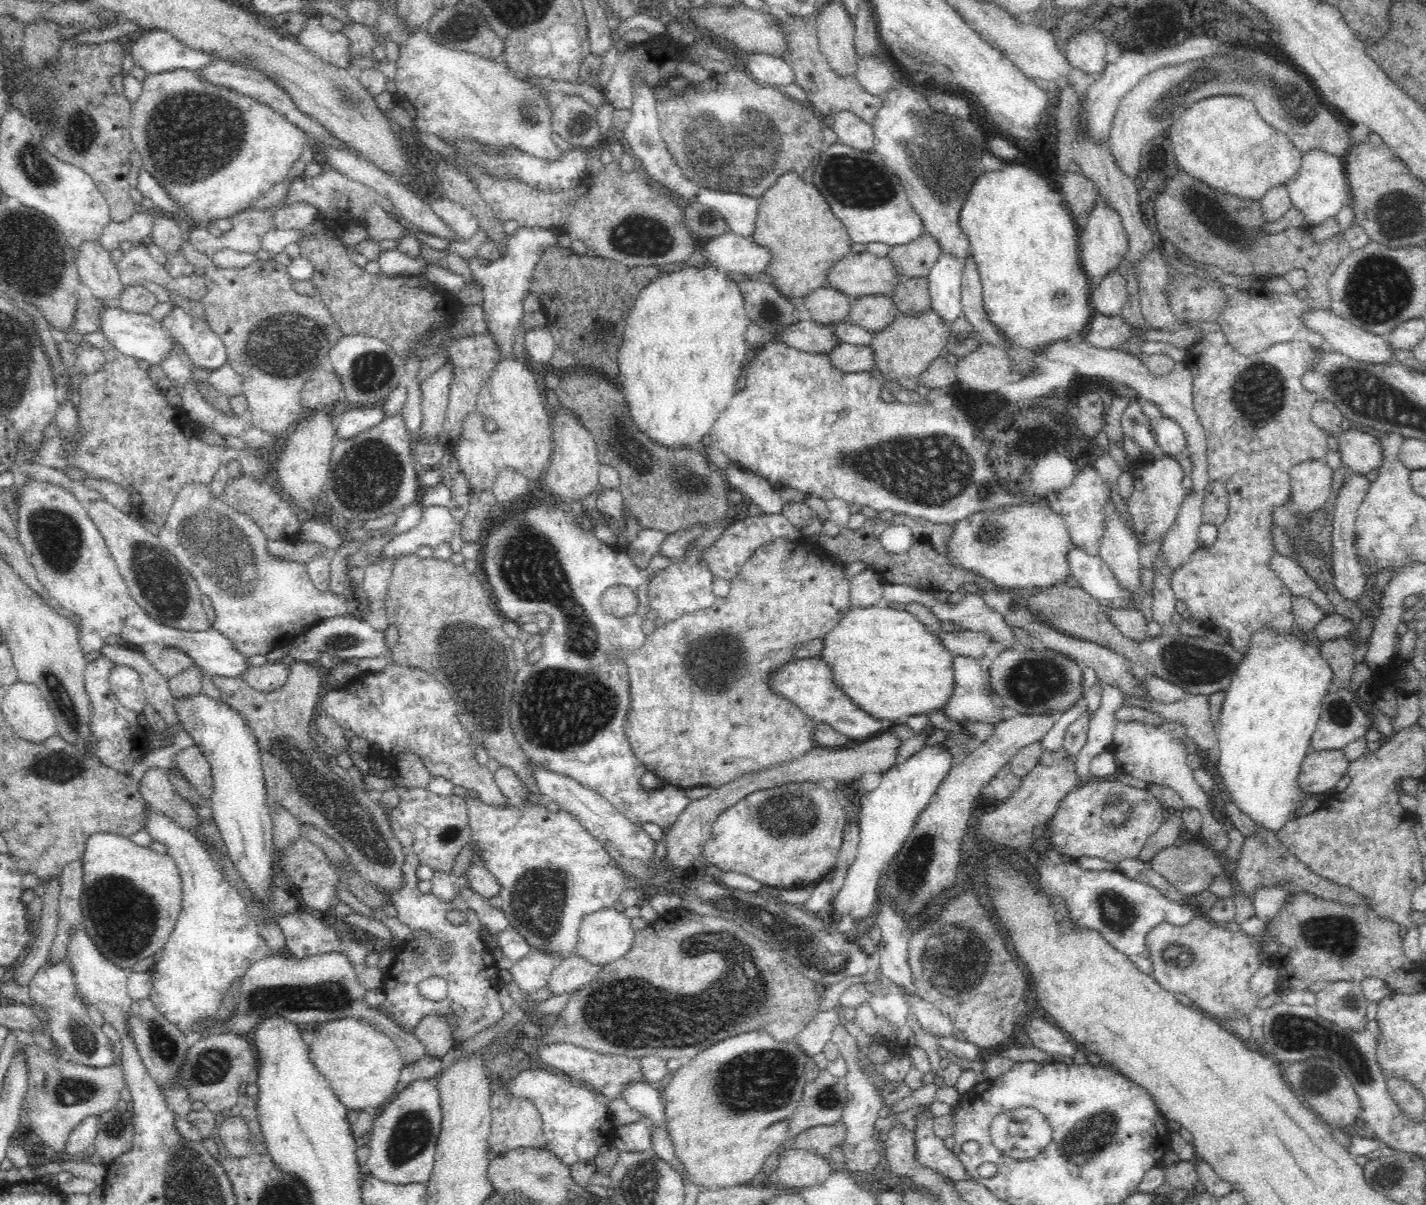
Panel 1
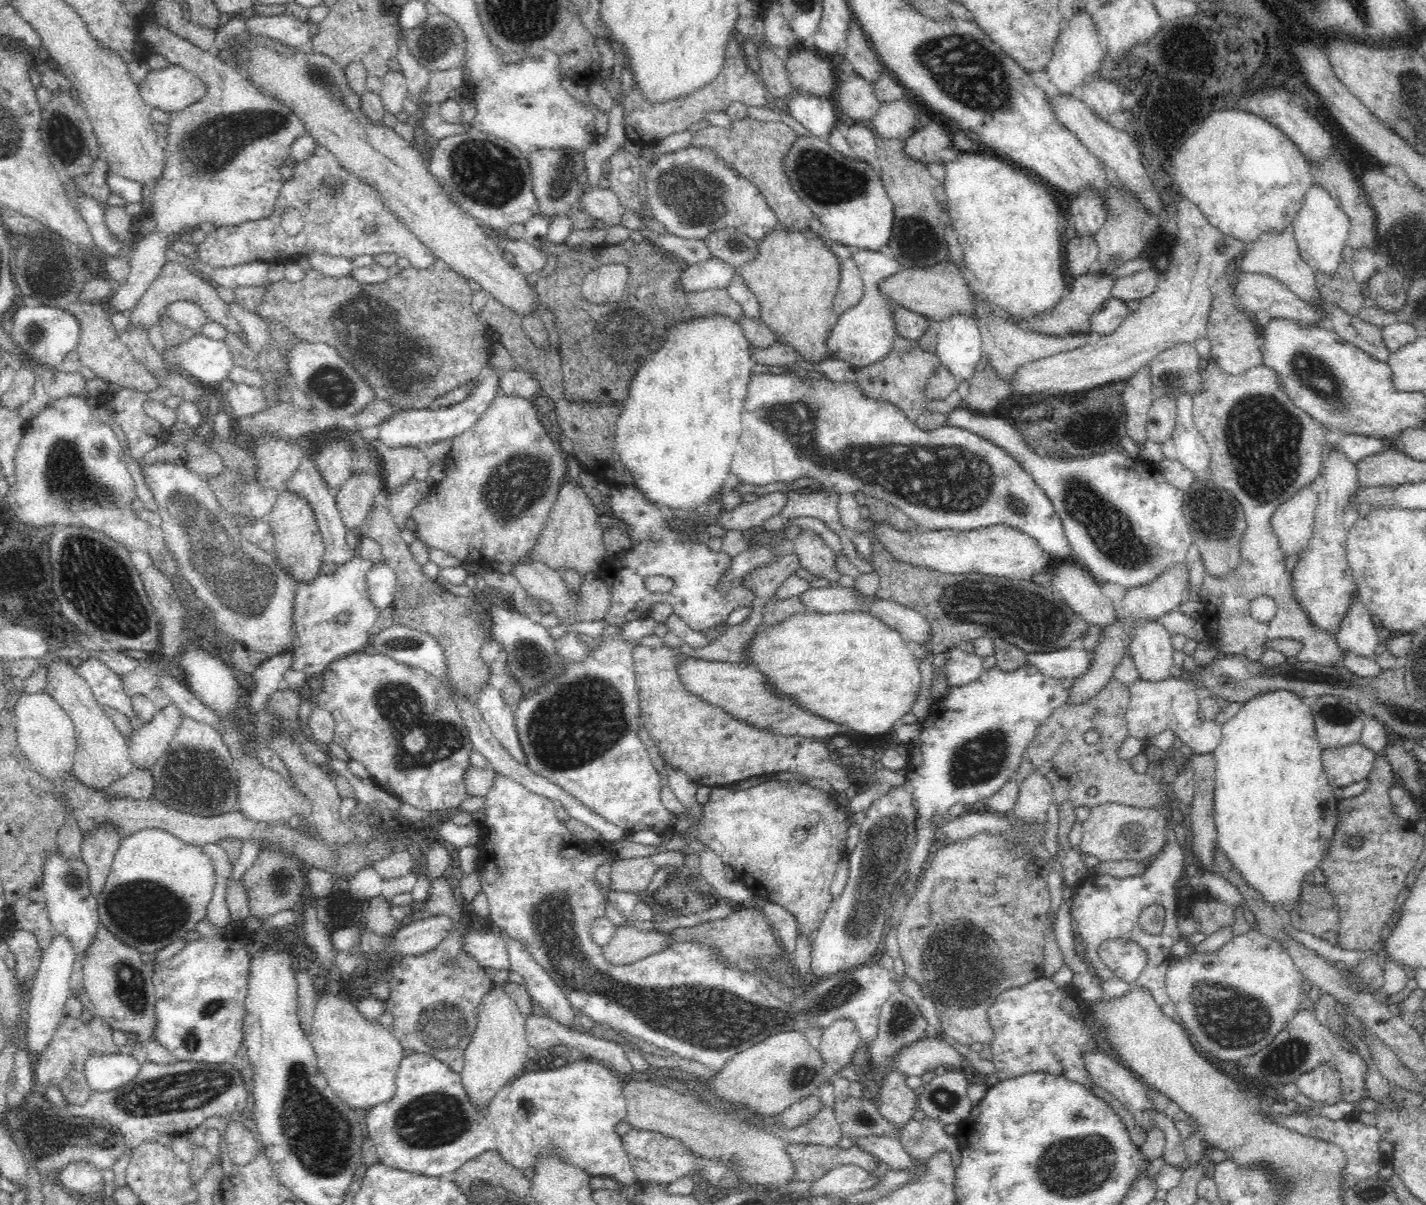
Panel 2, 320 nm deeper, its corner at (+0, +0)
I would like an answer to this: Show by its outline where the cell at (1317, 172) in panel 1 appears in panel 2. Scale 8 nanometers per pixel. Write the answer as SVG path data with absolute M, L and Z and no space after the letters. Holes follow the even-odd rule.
M1316 185L1307 190L1292 225L1300 255L1315 274L1334 275L1338 271L1349 238L1349 222L1348 215L1337 205L1329 191Z

